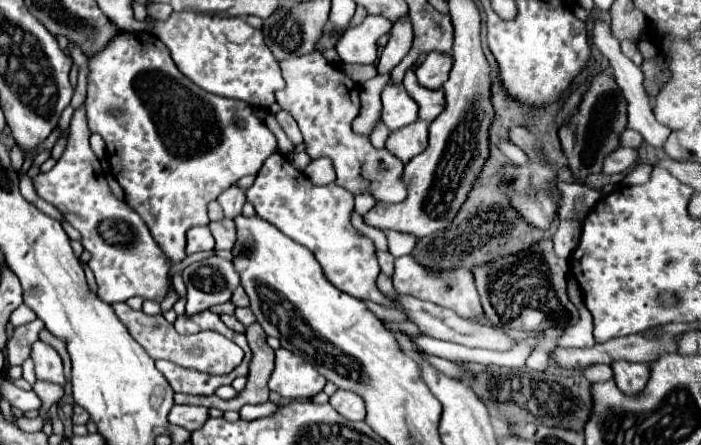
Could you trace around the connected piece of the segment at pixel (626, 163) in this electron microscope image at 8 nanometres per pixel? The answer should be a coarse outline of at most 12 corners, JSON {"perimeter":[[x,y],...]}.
{"perimeter":[[617,148],[603,162],[603,174],[619,174],[637,164],[637,150]]}

